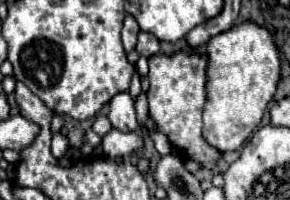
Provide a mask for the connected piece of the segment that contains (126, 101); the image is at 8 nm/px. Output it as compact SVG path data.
M120 91L116 93L110 103L110 113L108 113L108 119L110 123L120 129L120 131L130 131L130 129L136 129L136 111L134 111L134 99L130 97L128 91Z

